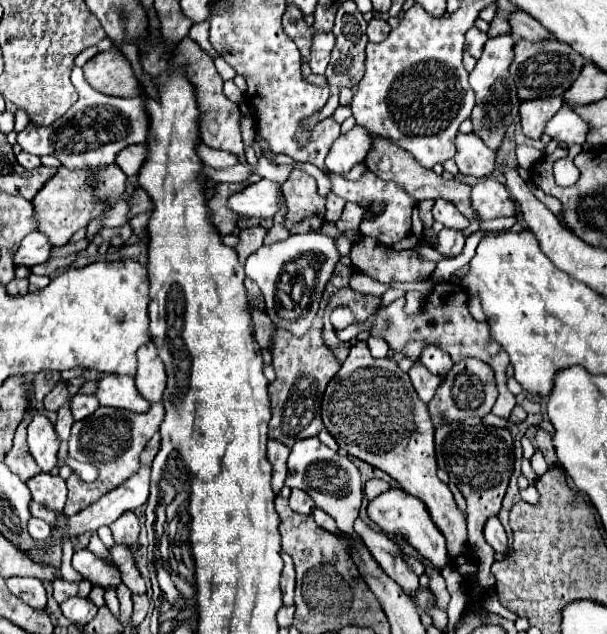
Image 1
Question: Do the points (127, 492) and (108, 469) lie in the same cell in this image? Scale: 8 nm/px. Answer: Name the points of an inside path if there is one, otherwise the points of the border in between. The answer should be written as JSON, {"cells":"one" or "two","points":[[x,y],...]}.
{"cells":"two","points":[[76,516],[81,510],[85,510],[85,508],[98,502],[111,490],[116,490],[123,482],[129,481],[129,478],[137,474],[140,467]]}

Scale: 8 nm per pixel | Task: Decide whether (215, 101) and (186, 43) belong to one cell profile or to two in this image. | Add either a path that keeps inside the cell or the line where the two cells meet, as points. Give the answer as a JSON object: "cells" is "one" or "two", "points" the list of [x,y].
{"cells":"one","points":[[214,101]]}

